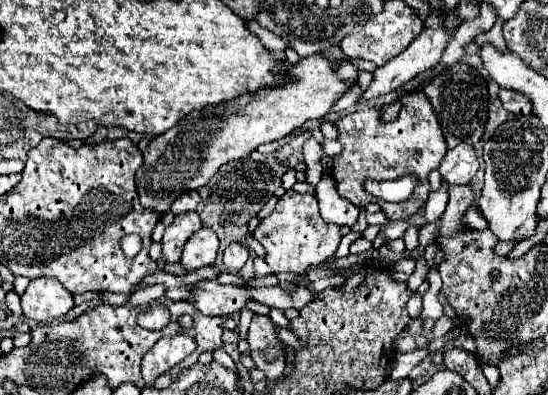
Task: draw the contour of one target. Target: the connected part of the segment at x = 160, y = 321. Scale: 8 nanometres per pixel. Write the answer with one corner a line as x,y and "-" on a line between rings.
153,306
151,310
139,316
139,324
147,330
159,330
169,324
169,312
165,306

